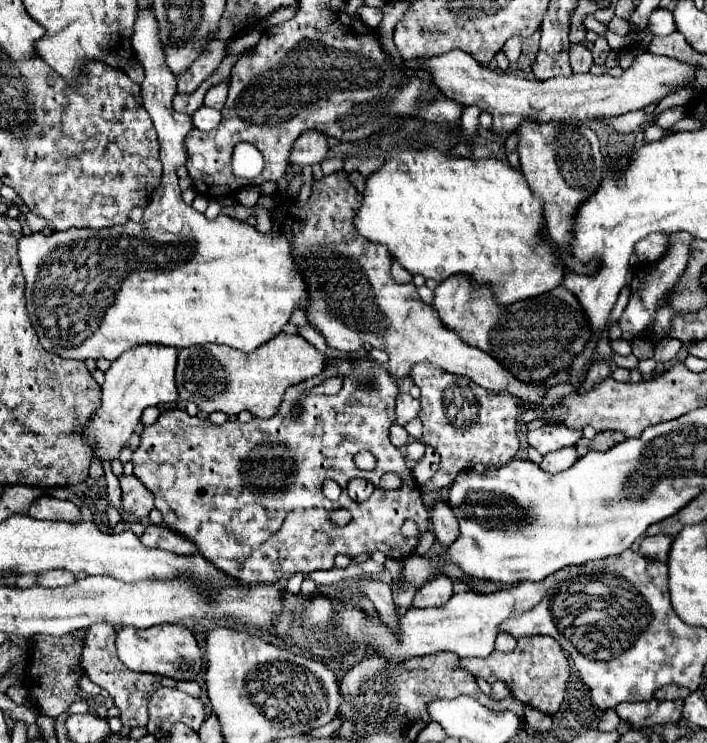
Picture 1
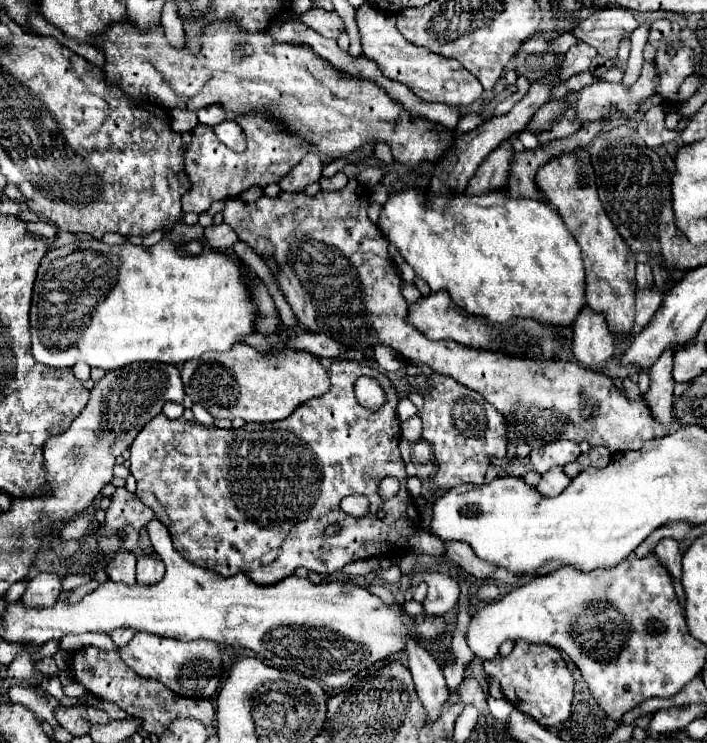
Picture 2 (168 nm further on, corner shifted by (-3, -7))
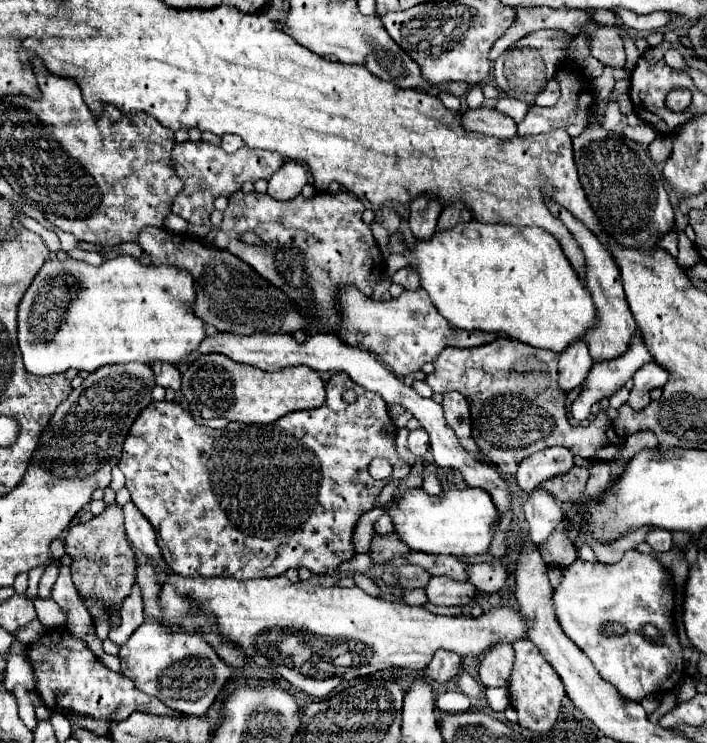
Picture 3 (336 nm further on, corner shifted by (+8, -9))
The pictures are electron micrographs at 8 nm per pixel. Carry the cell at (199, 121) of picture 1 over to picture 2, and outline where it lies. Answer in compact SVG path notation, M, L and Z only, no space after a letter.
M223 121L213 131L233 151L245 151L245 135L243 135L243 129L235 121Z

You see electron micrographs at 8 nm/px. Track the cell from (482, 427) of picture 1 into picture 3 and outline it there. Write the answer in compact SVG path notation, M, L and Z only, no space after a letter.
M448 391L442 399L442 409L448 425L454 429L458 439L470 439L472 437L472 419L470 419L470 407L468 401L456 393Z

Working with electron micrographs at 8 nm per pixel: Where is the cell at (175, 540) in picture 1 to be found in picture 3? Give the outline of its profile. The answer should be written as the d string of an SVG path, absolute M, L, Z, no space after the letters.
M138 583L132 585L132 593L122 601L120 615L122 615L120 627L112 629L110 635L108 635L116 645L122 645L124 641L128 641L128 637L134 633L134 629L138 629L142 625L142 621L146 619L144 597L142 597L142 591L140 591Z

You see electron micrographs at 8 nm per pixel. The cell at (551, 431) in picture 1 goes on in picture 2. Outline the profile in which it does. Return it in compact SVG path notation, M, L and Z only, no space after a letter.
M553 441L549 445L537 447L531 451L531 463L539 475L545 475L551 467L563 467L575 461L581 455L581 449L573 441Z

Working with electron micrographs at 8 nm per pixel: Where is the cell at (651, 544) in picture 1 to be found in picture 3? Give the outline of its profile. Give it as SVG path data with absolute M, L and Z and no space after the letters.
M652 529L652 533L648 533L646 543L654 551L668 551L672 547L672 533L664 533L664 529Z

